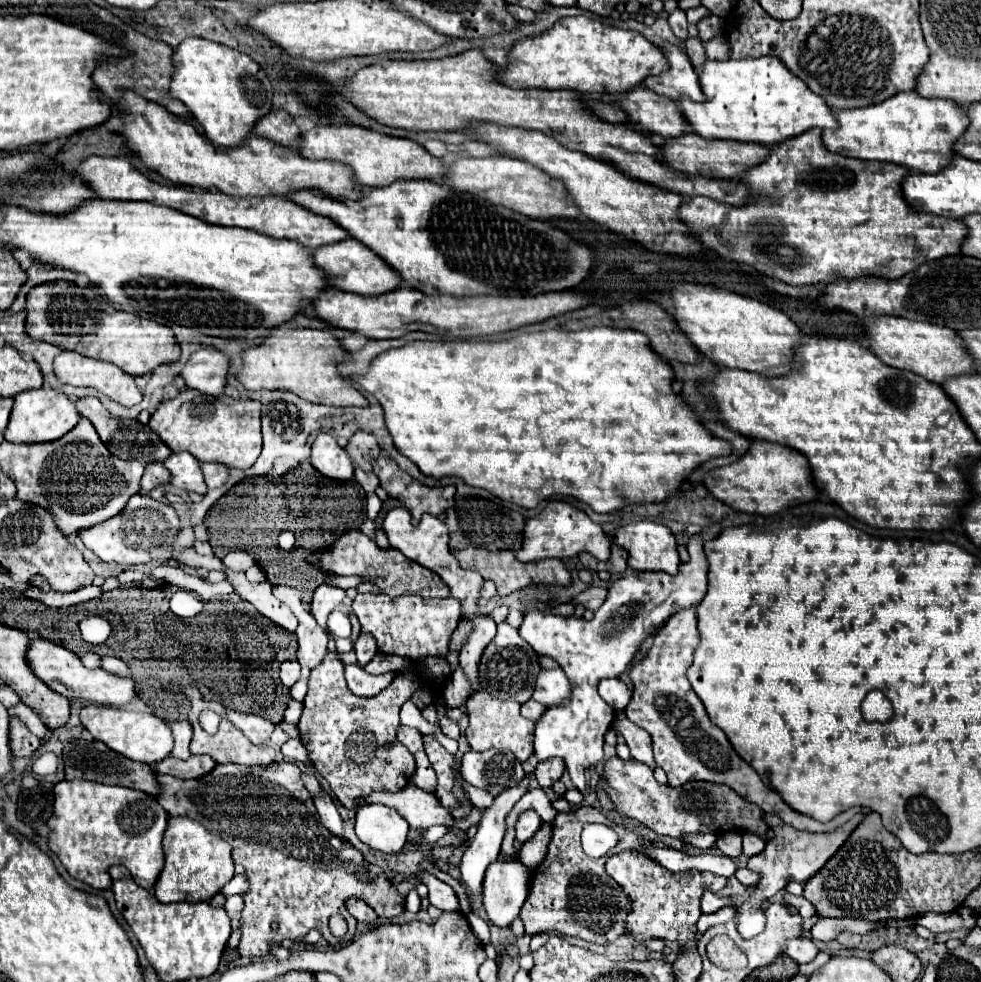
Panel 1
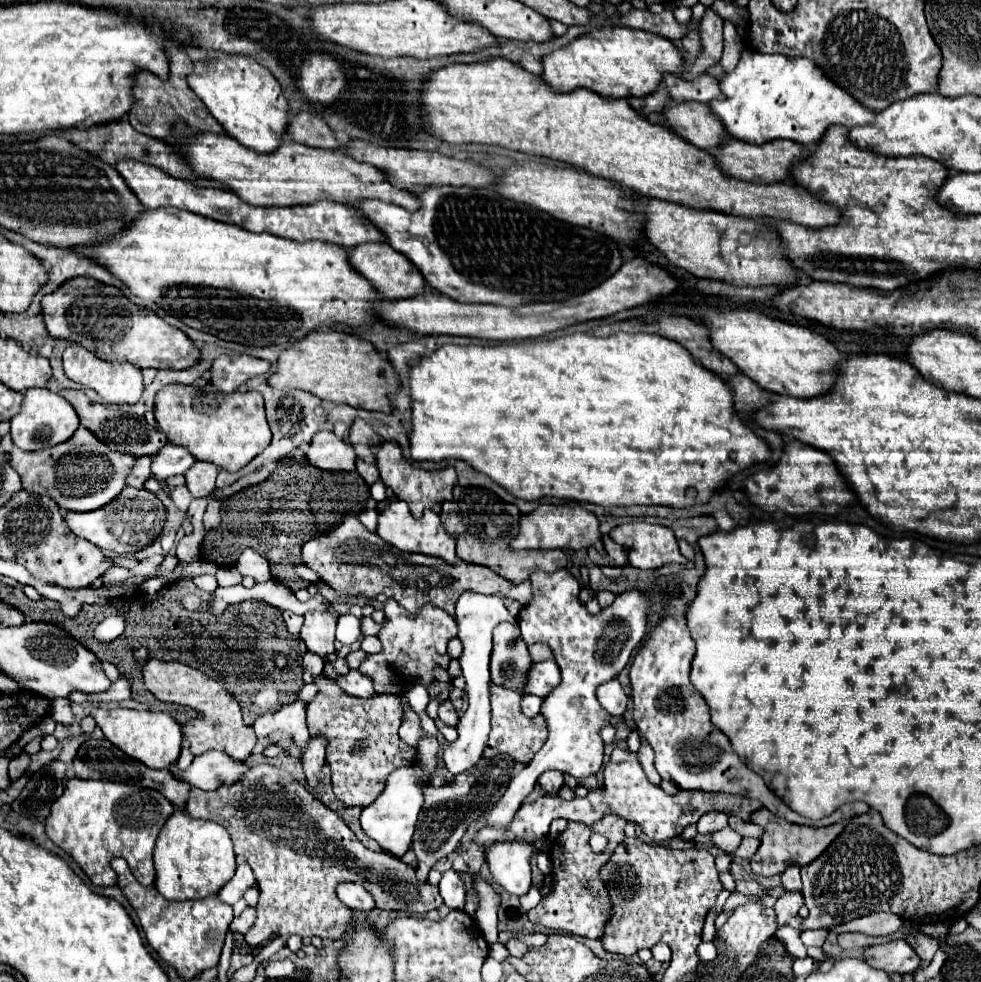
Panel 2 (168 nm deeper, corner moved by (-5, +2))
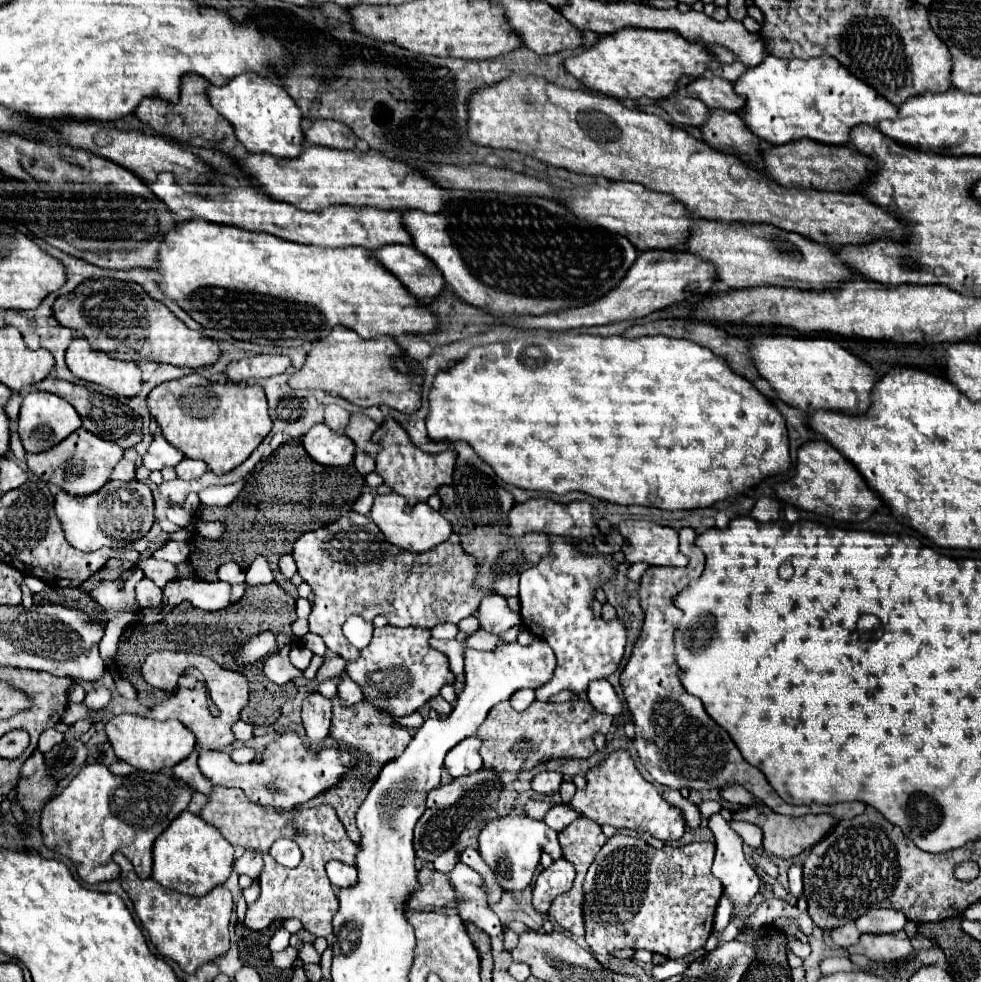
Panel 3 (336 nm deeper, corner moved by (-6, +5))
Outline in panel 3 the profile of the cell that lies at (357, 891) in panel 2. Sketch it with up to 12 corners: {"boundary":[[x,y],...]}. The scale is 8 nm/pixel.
{"boundary":[[338,860],[328,862],[332,886],[356,884],[356,868]]}

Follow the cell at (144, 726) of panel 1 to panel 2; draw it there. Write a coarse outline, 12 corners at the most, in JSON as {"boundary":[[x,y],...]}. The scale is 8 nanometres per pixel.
{"boundary":[[93,709],[103,735],[151,769],[181,751],[167,713]]}

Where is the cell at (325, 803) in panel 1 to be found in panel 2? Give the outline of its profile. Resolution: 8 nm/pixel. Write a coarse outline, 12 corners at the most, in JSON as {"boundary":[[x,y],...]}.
{"boundary":[[311,737],[303,755],[309,787],[319,787],[325,765],[325,741]]}

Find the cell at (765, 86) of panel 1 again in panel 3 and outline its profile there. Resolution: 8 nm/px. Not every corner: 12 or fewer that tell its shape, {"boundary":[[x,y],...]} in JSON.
{"boundary":[[828,54],[768,56],[734,82],[776,146],[844,146],[896,106]]}

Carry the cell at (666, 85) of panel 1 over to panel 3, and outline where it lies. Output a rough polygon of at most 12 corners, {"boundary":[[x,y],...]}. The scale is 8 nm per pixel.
{"boundary":[[698,78],[688,94],[710,110],[740,112],[744,98],[732,82]]}

